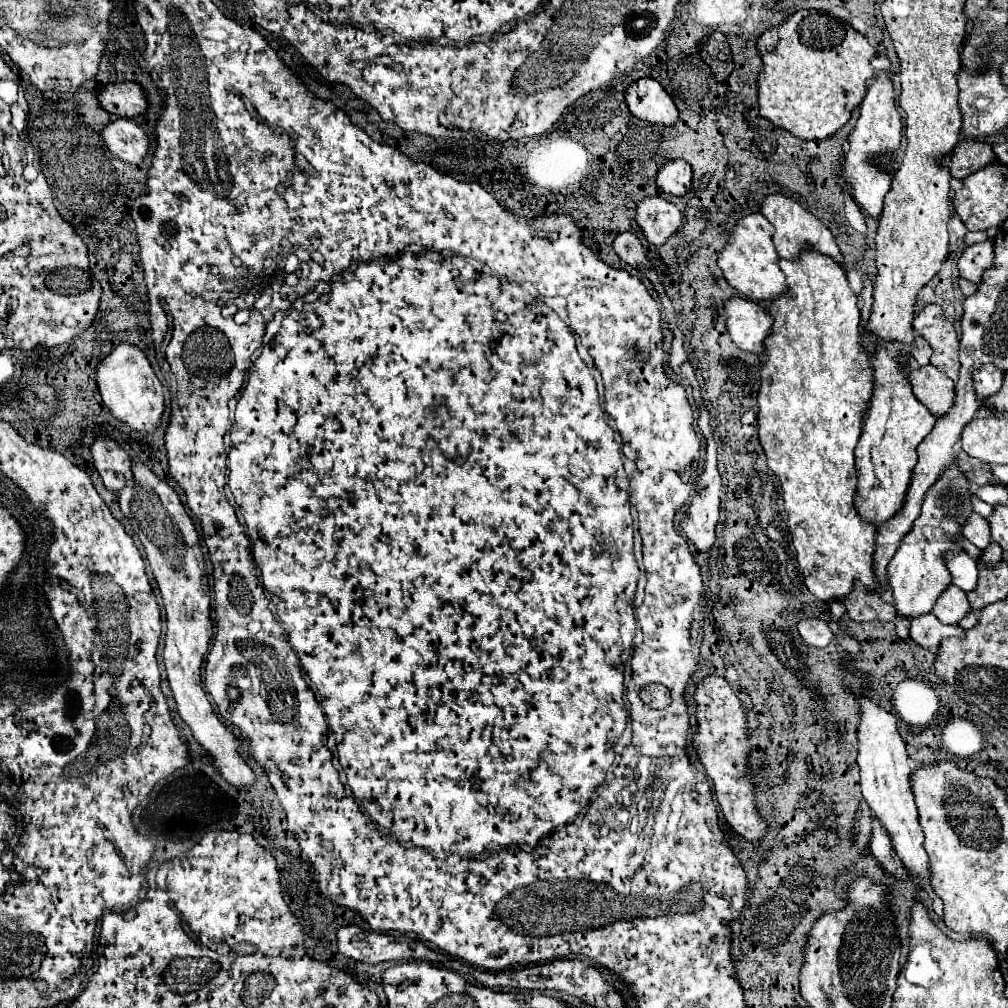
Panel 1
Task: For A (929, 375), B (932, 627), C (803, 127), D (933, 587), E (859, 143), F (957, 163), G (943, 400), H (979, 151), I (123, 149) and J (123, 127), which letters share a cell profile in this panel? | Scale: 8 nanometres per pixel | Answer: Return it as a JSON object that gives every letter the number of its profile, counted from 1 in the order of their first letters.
{"A":1,"B":2,"C":3,"D":4,"E":5,"F":6,"G":1,"H":6,"I":7,"J":7}

